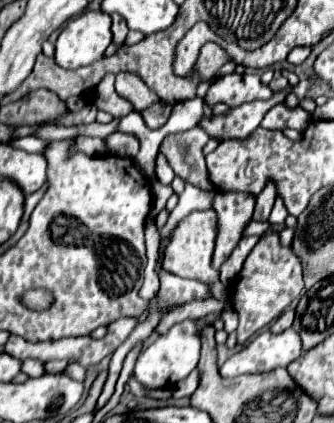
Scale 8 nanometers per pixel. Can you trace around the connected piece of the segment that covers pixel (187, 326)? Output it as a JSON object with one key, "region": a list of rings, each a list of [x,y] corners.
{"region":[[[214,316],[202,318],[202,320],[186,320],[184,324],[176,324],[166,336],[160,336],[154,340],[146,350],[140,352],[134,368],[134,378],[144,386],[144,388],[164,388],[168,384],[176,384],[178,380],[186,378],[198,364],[200,360],[200,338],[198,338],[198,328],[200,324],[212,324]]]}

